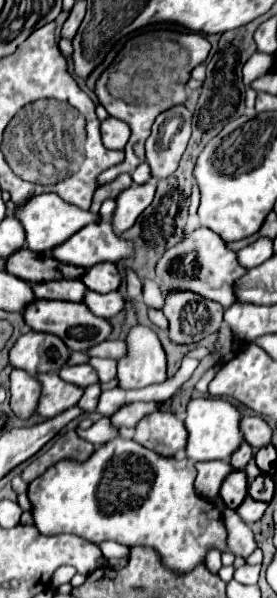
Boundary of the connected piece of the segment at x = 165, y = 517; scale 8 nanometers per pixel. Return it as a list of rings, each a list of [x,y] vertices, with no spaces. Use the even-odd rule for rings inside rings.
[[[118,436],[110,440],[110,444],[98,448],[88,462],[78,464],[72,460],[64,460],[50,466],[42,476],[38,476],[28,486],[28,498],[32,502],[32,520],[38,532],[42,532],[44,536],[70,532],[94,544],[114,540],[128,548],[154,548],[160,556],[160,564],[170,572],[182,576],[192,572],[196,566],[204,564],[212,548],[226,552],[228,538],[228,530],[220,508],[214,502],[200,498],[200,494],[194,488],[194,478],[196,468],[188,458],[164,458],[140,446],[134,440]]]

